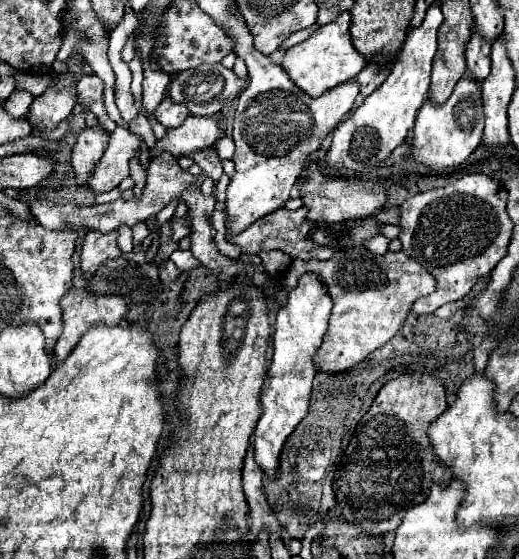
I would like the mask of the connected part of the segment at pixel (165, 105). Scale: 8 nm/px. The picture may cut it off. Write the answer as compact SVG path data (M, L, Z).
M166 96L164 100L162 100L162 104L158 106L158 110L156 110L156 120L164 126L164 128L178 128L178 126L182 126L184 124L184 120L188 118L188 110L186 110L186 106L182 106L182 104L172 104L170 102L170 98Z

